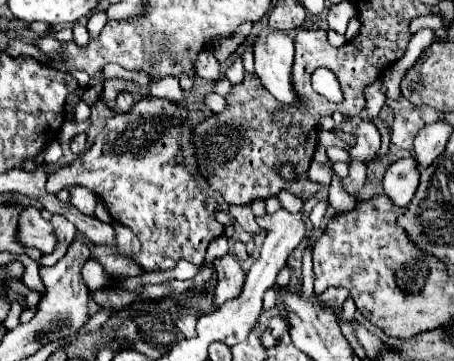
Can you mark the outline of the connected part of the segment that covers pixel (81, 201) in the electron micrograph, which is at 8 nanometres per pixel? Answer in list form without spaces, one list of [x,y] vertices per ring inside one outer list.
[[[75,186],[75,188],[71,188],[69,192],[71,192],[71,204],[73,204],[79,212],[89,214],[89,216],[95,212],[97,196],[95,196],[89,188],[85,188],[85,186]]]

